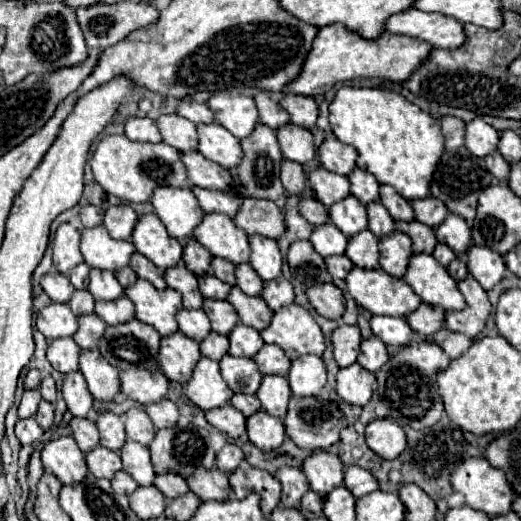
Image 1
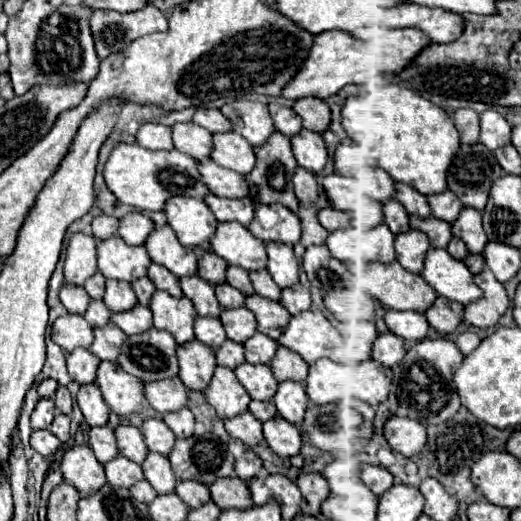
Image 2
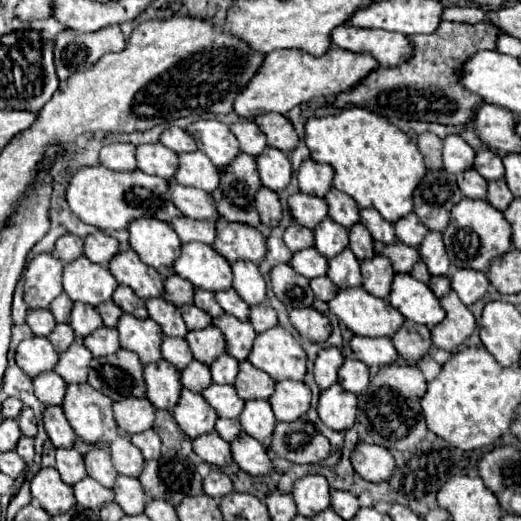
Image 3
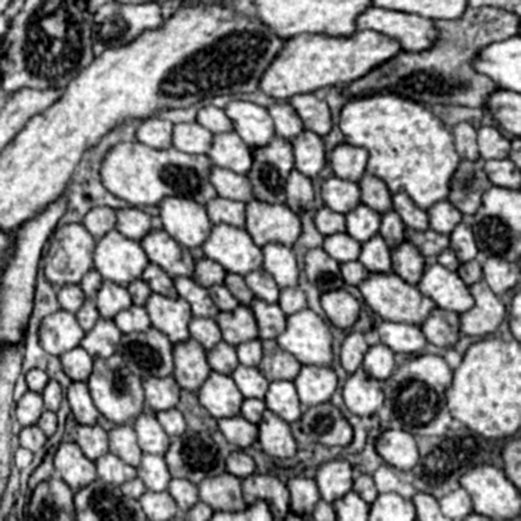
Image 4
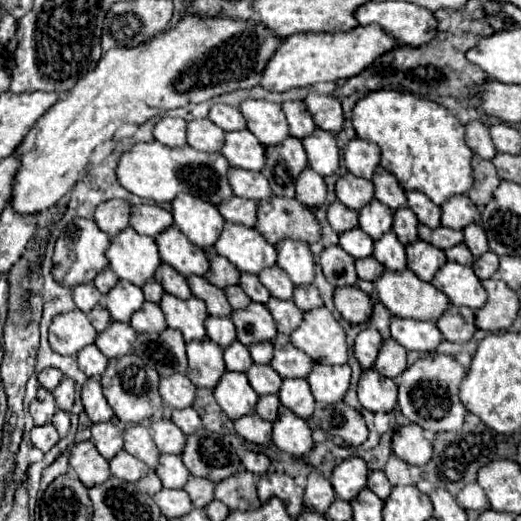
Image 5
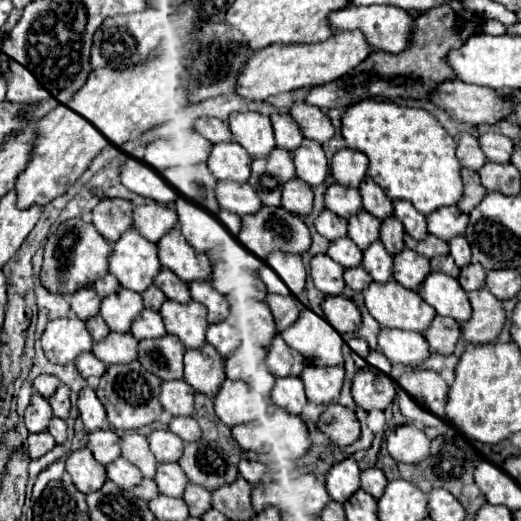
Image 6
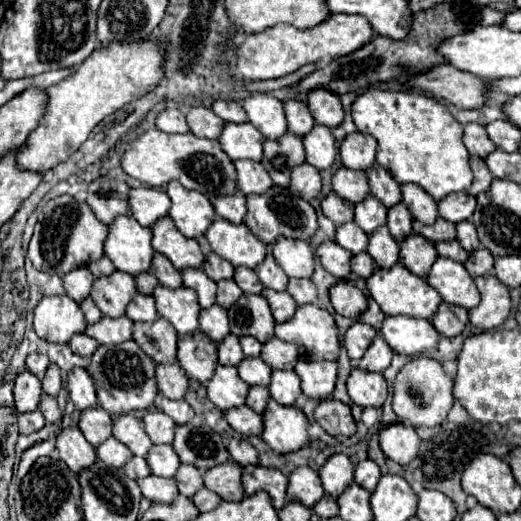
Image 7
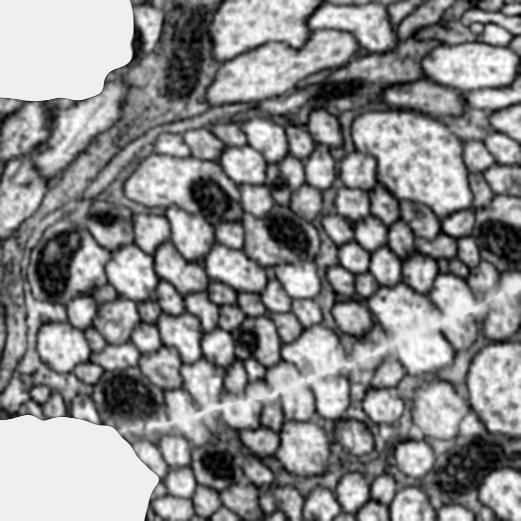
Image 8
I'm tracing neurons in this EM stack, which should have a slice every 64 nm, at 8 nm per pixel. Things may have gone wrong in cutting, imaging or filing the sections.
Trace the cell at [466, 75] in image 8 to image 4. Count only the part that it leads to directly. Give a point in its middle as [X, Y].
[520, 64]

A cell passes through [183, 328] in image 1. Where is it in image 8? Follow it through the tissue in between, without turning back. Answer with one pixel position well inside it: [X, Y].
[219, 347]

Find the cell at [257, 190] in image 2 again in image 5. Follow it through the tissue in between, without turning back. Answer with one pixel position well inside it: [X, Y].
[285, 163]

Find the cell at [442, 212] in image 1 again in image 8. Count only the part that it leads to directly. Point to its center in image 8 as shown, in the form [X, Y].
[460, 225]

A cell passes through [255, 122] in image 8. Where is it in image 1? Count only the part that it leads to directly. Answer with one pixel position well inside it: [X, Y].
[240, 114]

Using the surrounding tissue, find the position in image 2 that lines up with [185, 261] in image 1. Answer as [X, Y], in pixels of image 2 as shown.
[197, 267]

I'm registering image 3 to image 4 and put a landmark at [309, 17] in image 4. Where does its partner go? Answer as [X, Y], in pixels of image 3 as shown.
[274, 36]

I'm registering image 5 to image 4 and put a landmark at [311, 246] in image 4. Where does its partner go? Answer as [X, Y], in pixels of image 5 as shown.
[321, 241]

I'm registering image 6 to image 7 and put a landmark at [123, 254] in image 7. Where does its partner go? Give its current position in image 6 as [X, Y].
[133, 274]

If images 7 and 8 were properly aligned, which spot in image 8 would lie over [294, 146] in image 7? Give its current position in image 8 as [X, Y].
[290, 165]

